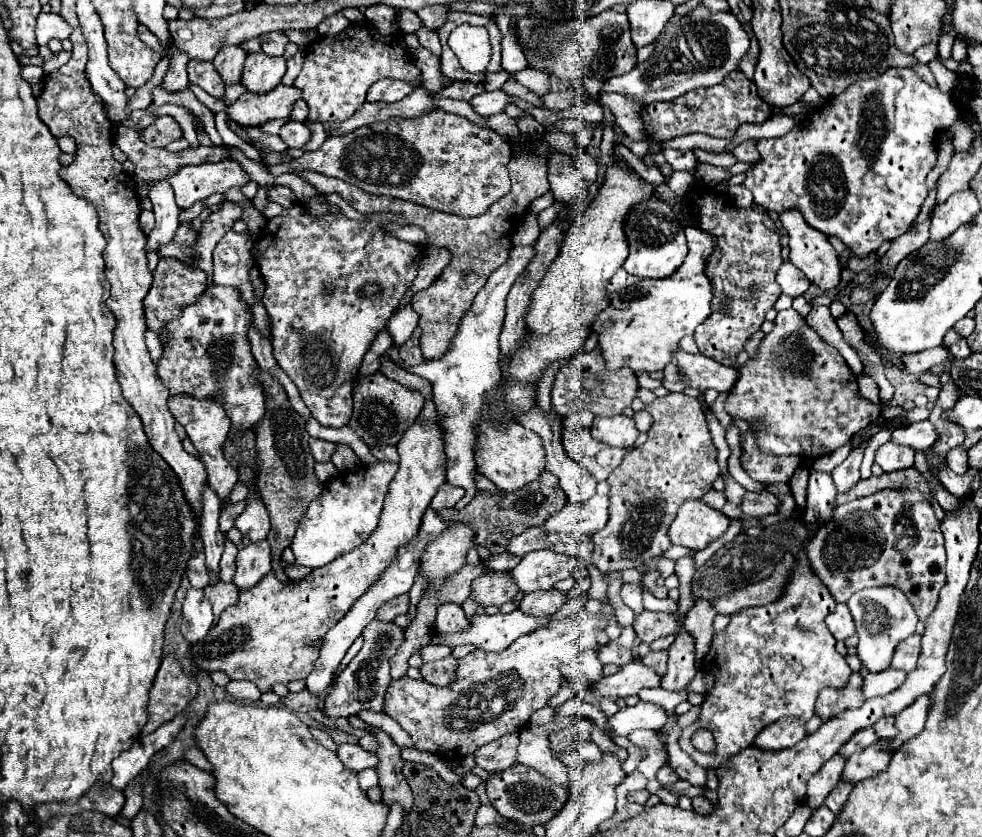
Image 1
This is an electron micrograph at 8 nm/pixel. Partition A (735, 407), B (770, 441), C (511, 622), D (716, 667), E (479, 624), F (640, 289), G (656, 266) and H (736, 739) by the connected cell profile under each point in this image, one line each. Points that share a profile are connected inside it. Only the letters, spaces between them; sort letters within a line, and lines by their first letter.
A B
C E
D H
F
G

